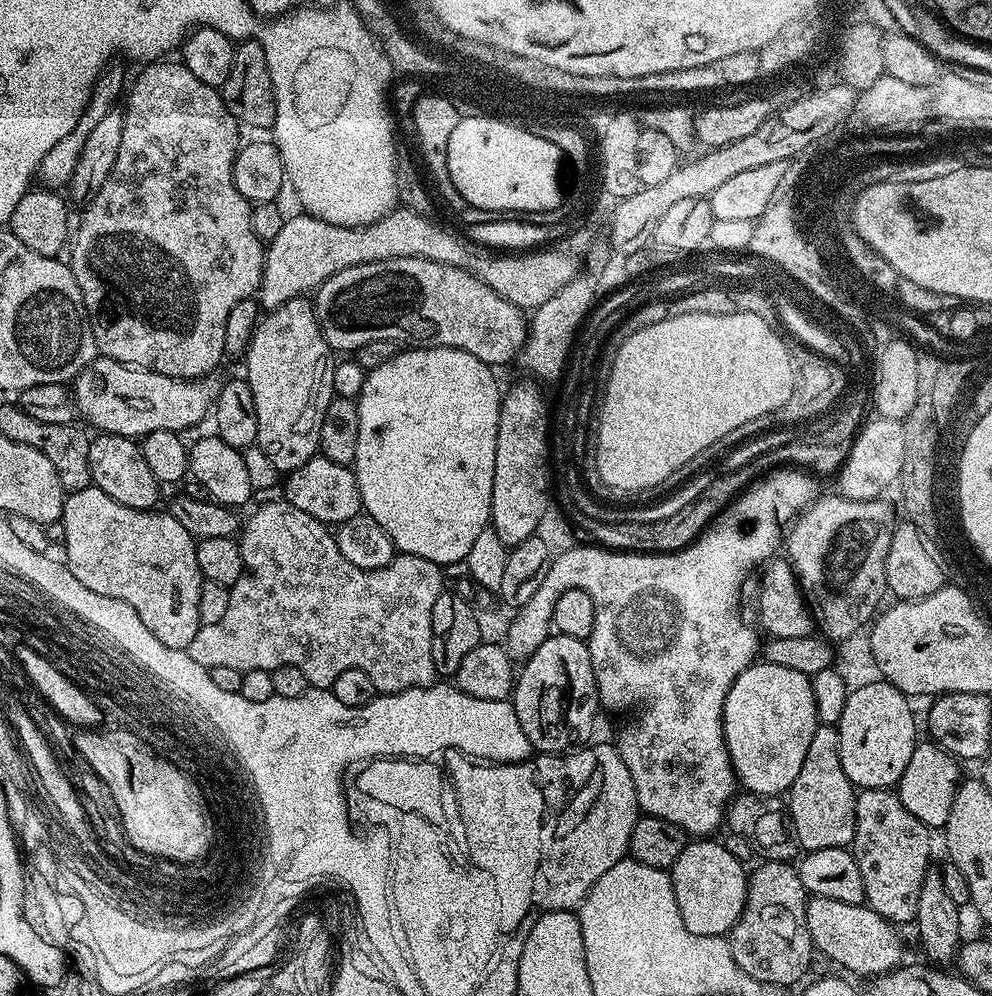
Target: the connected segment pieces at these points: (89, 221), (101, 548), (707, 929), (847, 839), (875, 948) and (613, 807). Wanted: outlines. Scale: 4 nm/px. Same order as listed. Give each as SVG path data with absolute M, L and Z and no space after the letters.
M152 62L144 68L136 76L136 81L131 81L130 87L126 92L126 103L123 105L124 121L122 122L122 143L118 146L118 158L114 158L114 170L110 170L110 174L106 178L106 182L102 182L102 186L98 190L98 194L87 201L84 217L80 220L80 225L75 225L74 235L70 240L70 252L72 248L72 260L70 259L70 267L74 278L78 282L78 290L82 290L82 298L86 302L86 310L88 311L88 320L92 324L92 333L96 339L96 351L101 357L109 360L117 360L119 364L131 364L134 368L144 368L148 372L157 372L163 376L170 378L178 378L179 380L198 380L201 378L211 377L212 371L220 364L220 359L225 359L226 353L224 343L226 342L226 318L230 315L230 310L234 310L234 306L238 306L238 302L253 299L260 291L260 283L262 282L262 270L264 269L264 254L266 251L265 241L260 240L258 234L255 233L252 225L253 205L246 199L242 198L242 194L238 194L238 186L234 186L234 158L238 154L242 143L241 125L237 124L234 114L230 114L230 110L226 110L223 95L217 89L206 86L206 82L198 82L198 78L194 78L194 74L190 74L190 70L185 68L183 63L176 64L160 64L164 62Z
M94 486L65 495L62 519L66 526L66 542L62 545L62 552L65 552L63 555L66 557L68 569L74 574L74 578L78 578L78 582L82 582L82 586L86 586L86 590L94 590L94 594L102 594L106 598L118 598L122 602L134 606L138 618L142 618L142 623L165 646L187 650L190 642L194 642L194 634L198 634L198 630L202 627L198 618L198 590L202 583L202 577L198 570L198 558L196 557L197 541L193 540L190 534L186 534L186 529L179 522L174 522L174 518L167 510L134 510L130 506L122 506L122 502L114 502L114 498L110 498L110 494L102 494L102 490L98 490Z
M696 838L685 843L682 854L672 863L670 875L678 914L682 914L682 922L686 922L690 934L724 936L731 932L742 914L748 893L749 873L744 868L719 839Z
M820 724L810 738L802 770L794 778L786 796L786 808L796 843L805 853L827 848L848 848L856 829L857 789L846 778L840 757L840 730L830 724Z
M811 897L806 906L806 926L810 930L813 949L856 976L875 978L893 972L905 959L904 944L896 933L899 931L867 903L851 904L834 898Z
M589 743L563 754L540 754L535 757L536 779L544 799L544 820L541 830L541 858L534 874L532 903L537 909L557 912L563 908L579 909L588 891L619 860L629 855L628 843L636 821L641 815L640 803L622 762L619 751L608 744Z

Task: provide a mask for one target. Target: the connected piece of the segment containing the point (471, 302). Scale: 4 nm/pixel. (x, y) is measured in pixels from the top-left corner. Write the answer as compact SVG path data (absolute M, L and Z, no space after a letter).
M422 258L375 260L369 264L350 266L315 289L314 307L328 347L336 354L355 354L362 346L379 340L405 340L408 346L460 348L466 356L495 366L508 364L511 360L513 363L528 337L528 320L521 308L506 302L506 298L490 290L490 286L473 276L468 269Z

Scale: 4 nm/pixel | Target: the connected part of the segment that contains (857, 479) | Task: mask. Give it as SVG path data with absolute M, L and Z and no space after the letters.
M883 418L870 420L857 432L854 446L838 473L840 479L838 492L845 500L874 500L883 497L884 491L888 487L891 489L899 478L904 448L903 423Z

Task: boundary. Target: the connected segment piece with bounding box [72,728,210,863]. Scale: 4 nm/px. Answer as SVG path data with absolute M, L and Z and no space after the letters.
M114 728L110 731L112 732L96 734L100 732L82 730L79 731L78 734L75 733L72 739L75 742L75 753L78 756L82 756L83 760L87 763L85 765L89 768L89 771L100 777L101 782L104 783L107 790L109 790L109 794L113 803L113 809L120 817L122 831L124 832L124 837L126 838L127 842L133 845L135 849L149 855L150 857L164 858L166 860L182 863L193 863L195 861L202 860L200 857L200 852L206 848L206 844L208 844L208 836L210 836L210 824L206 824L206 814L204 814L204 806L202 806L202 801L204 801L206 798L200 798L201 794L198 794L200 790L196 790L196 788L194 788L194 786L188 782L187 778L184 778L184 776L179 773L179 771L173 770L172 765L162 761L155 753L152 753L149 749L146 749L141 744L141 741L135 736L135 734L120 728Z

